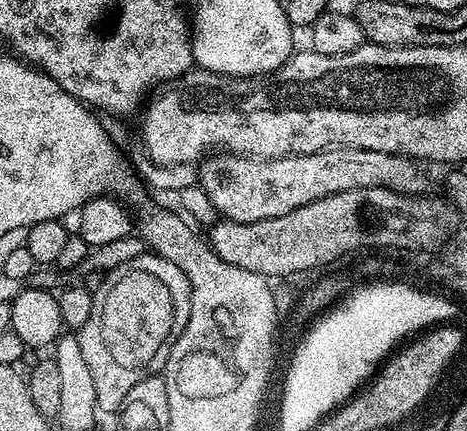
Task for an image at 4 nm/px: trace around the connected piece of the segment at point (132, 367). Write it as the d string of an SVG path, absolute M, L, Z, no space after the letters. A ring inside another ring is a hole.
M143 254L123 262L103 273L101 280L104 281L92 292L90 316L78 330L78 339L82 346L82 358L86 358L86 366L90 369L90 378L94 378L96 407L101 413L115 413L124 407L126 394L130 394L142 378L153 375L155 368L152 367L155 364L157 367L165 349L178 334L182 334L190 318L190 289L186 274L182 274L174 262L166 262L166 258L155 254Z

